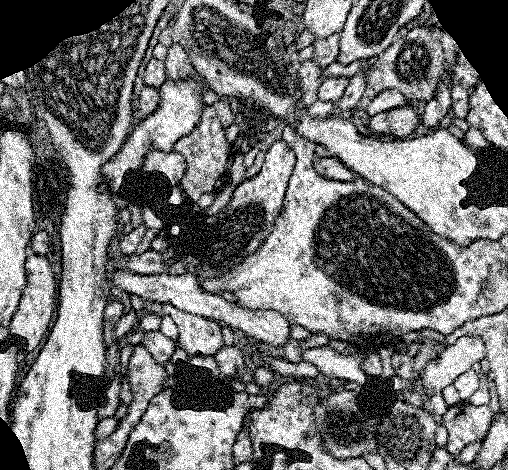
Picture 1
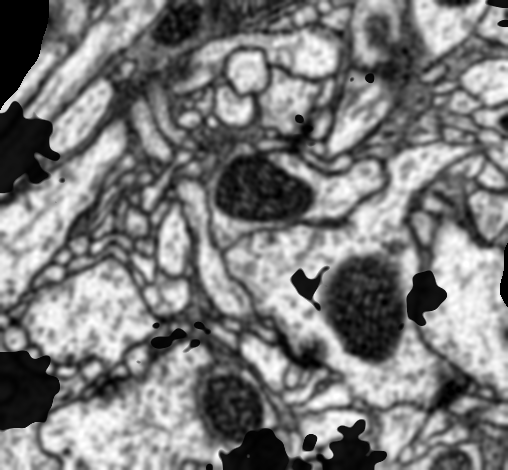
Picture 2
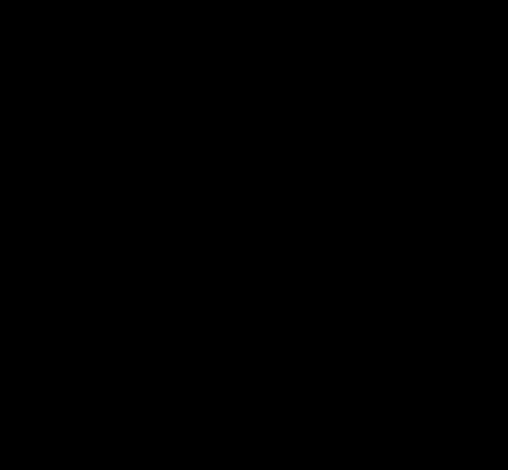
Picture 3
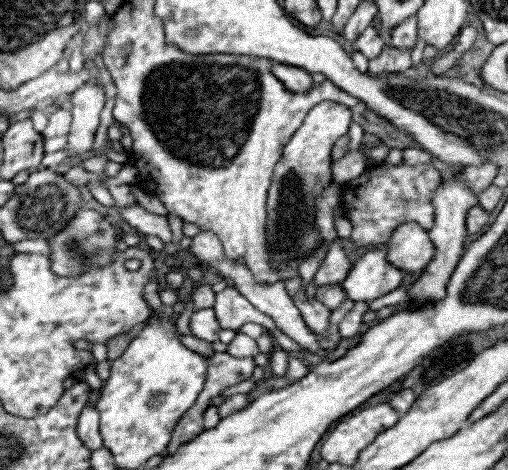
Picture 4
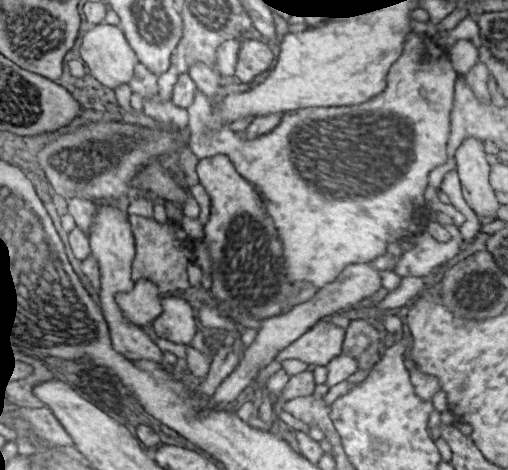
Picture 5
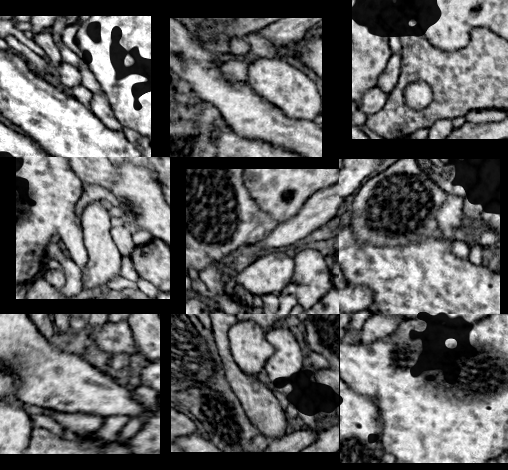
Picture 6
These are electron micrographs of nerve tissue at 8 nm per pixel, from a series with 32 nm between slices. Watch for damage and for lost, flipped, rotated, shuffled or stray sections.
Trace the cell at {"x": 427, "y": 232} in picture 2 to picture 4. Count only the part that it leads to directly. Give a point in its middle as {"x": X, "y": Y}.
{"x": 297, "y": 81}

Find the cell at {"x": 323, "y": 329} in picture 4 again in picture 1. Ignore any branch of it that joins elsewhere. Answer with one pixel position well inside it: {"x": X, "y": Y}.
{"x": 149, "y": 263}

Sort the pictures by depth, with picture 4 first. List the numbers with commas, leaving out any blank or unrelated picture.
4, 1, 5, 2, 6

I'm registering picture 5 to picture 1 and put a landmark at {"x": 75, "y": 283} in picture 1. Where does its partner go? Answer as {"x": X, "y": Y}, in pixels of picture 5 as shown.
{"x": 204, "y": 434}

